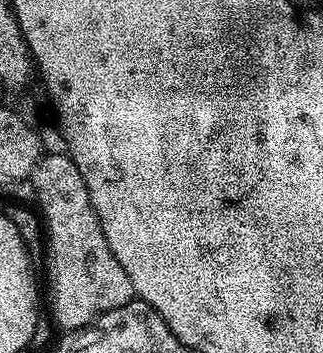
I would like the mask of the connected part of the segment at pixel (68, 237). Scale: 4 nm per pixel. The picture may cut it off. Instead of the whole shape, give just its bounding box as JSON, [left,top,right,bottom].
[29,154,136,333]

